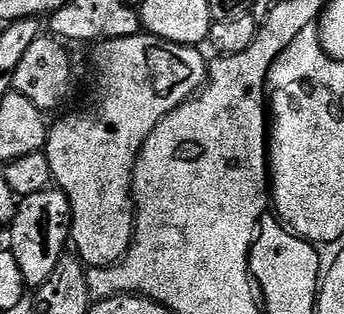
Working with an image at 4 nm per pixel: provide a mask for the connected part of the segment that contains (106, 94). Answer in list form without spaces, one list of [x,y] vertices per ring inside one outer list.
[[[139,34],[128,38],[116,38],[115,40],[103,40],[97,45],[94,52],[94,72],[98,75],[98,89],[94,92],[94,108],[86,108],[83,112],[74,112],[71,116],[66,116],[63,120],[53,121],[52,134],[47,135],[45,154],[48,158],[48,166],[52,166],[54,175],[53,183],[61,188],[62,193],[68,198],[72,206],[72,218],[70,219],[70,239],[76,249],[76,255],[83,264],[90,268],[108,268],[118,263],[125,256],[134,241],[134,167],[138,161],[138,155],[142,149],[142,143],[156,130],[156,126],[172,110],[176,110],[181,104],[185,104],[207,83],[208,80],[208,60],[201,56],[197,47],[189,44],[169,44],[167,40],[160,39],[159,36],[149,34]]]

